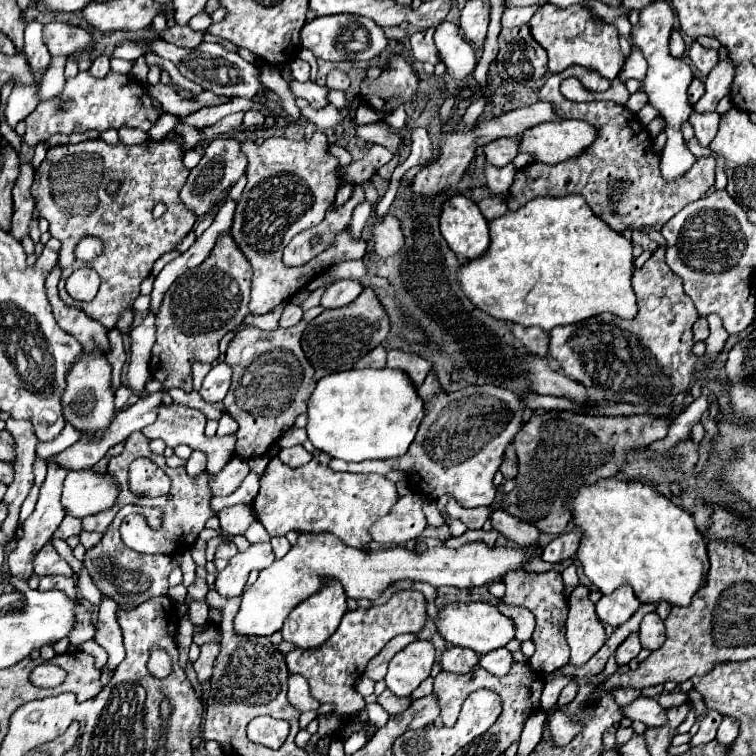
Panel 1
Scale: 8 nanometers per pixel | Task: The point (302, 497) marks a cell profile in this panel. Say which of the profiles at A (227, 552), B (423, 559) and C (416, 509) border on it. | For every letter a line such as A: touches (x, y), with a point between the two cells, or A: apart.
A: apart
B: touches (336, 537)
C: touches (382, 517)

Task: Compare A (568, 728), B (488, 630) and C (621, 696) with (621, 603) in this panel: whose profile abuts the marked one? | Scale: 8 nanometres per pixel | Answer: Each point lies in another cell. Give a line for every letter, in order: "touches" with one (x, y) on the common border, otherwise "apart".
A: apart
B: apart
C: apart

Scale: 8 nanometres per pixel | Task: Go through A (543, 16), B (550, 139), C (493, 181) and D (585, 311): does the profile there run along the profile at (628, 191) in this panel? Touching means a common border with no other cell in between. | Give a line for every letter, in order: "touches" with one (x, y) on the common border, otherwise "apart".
A: touches (581, 66)
B: touches (584, 150)
C: touches (510, 186)
D: touches (567, 195)

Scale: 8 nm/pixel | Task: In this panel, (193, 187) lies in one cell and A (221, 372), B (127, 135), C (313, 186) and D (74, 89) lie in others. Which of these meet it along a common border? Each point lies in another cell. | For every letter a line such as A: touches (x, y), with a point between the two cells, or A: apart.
A: apart
B: apart
C: touches (245, 156)
D: apart

